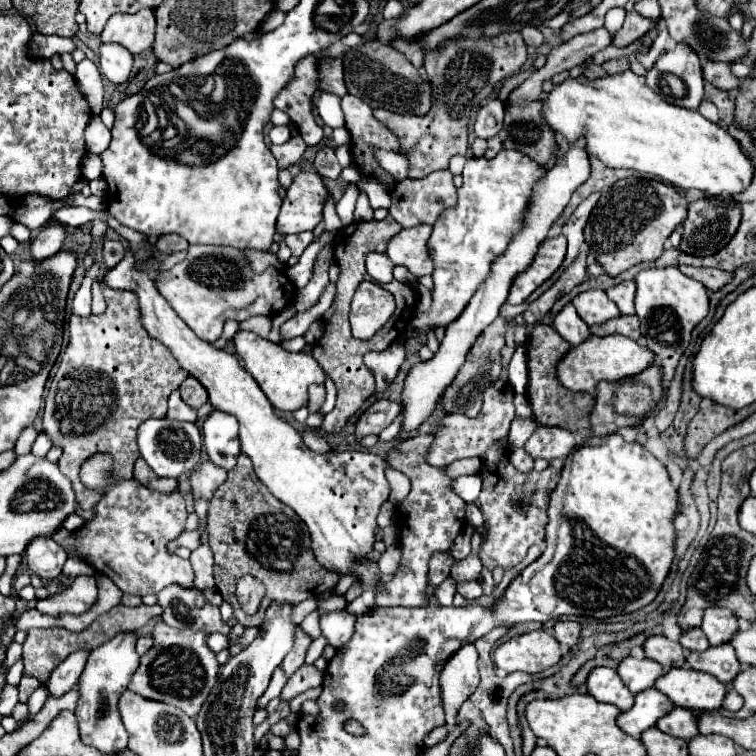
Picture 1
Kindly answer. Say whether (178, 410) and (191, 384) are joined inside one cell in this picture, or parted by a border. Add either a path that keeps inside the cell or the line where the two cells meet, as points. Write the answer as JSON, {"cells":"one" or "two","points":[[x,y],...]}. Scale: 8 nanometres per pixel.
{"cells":"two","points":[[178,391],[180,392],[183,402],[185,402],[185,404],[188,404],[191,408],[194,408],[197,411]]}

